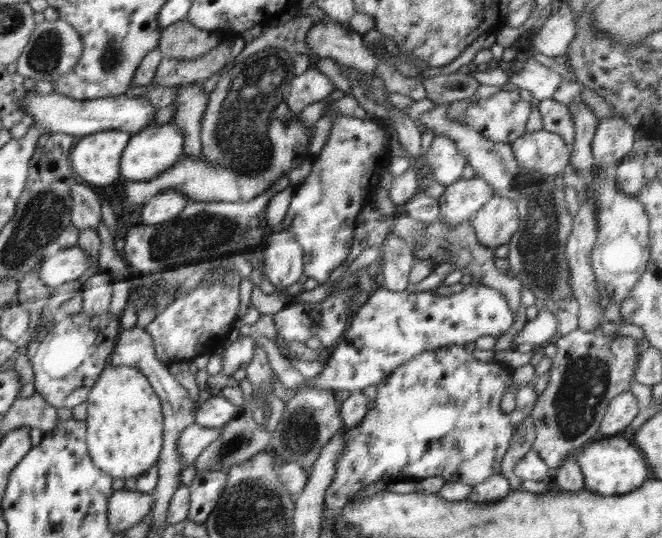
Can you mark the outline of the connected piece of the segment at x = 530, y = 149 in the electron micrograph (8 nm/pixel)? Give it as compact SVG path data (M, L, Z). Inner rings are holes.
M546 129L524 133L511 142L511 148L522 168L540 171L551 179L562 174L571 155L571 146L559 134Z

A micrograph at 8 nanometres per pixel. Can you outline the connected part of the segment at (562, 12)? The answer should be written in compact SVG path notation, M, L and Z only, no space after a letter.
M561 3L560 8L552 13L536 36L531 53L540 53L548 58L558 58L567 54L566 48L576 36L576 23L569 3Z

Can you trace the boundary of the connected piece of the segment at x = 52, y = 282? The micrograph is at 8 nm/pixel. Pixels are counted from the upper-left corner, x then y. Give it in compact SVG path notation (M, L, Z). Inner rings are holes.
M80 246L60 248L54 256L40 262L38 277L48 288L55 288L76 281L87 269L88 261Z

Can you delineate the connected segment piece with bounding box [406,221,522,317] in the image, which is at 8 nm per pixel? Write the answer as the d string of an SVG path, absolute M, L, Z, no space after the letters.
M447 221L426 223L427 230L411 246L414 259L430 259L435 266L434 274L424 278L416 284L409 284L407 292L428 292L436 291L445 283L446 276L452 268L460 268L464 275L472 275L480 284L486 284L489 288L498 289L499 292L507 299L508 307L512 315L516 317L518 309L521 307L521 283L515 278L504 274L496 268L494 263L493 249L482 246L476 238L472 228L460 228L456 225L450 225Z

